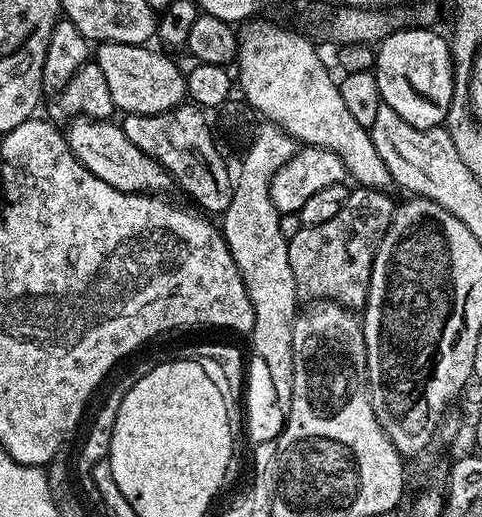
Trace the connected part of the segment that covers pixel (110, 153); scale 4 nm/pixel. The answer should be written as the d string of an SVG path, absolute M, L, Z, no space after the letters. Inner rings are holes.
M76 117L65 129L67 146L73 151L73 155L88 169L97 175L97 179L105 179L109 187L117 187L117 191L126 193L150 193L162 194L163 189L172 188L173 180L141 147L129 143L129 135L125 135L122 124L111 119L96 119L93 117Z

